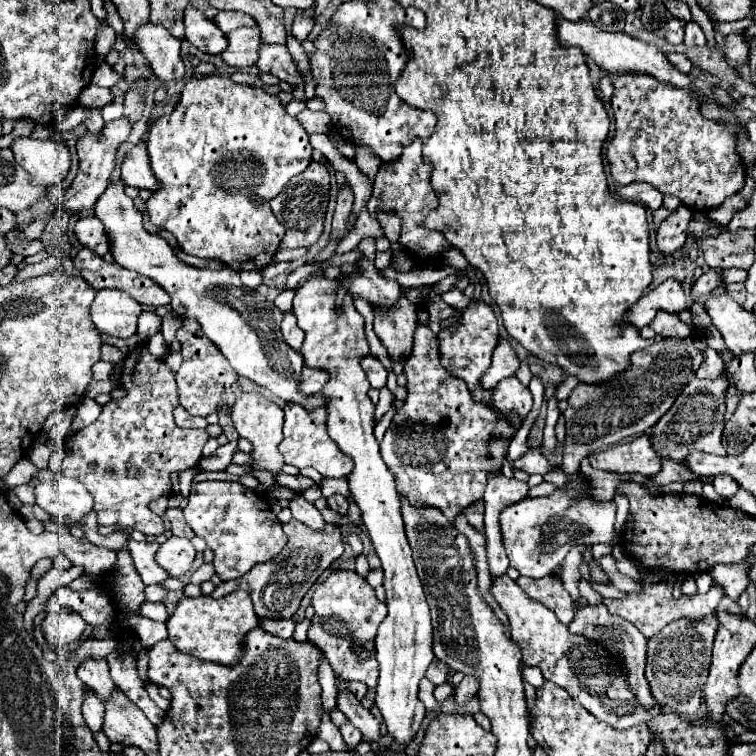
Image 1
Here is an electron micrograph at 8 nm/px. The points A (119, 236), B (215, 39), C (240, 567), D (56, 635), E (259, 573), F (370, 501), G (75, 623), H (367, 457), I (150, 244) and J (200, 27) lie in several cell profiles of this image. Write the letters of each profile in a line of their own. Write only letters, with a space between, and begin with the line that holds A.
A I
B J
C
D G
E
F H

